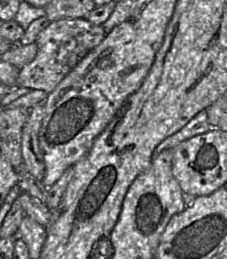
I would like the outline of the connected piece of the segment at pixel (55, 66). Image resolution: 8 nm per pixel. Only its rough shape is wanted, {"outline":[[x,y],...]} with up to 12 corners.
{"outline":[[84,18],[52,21],[17,85],[52,92],[105,38]]}

